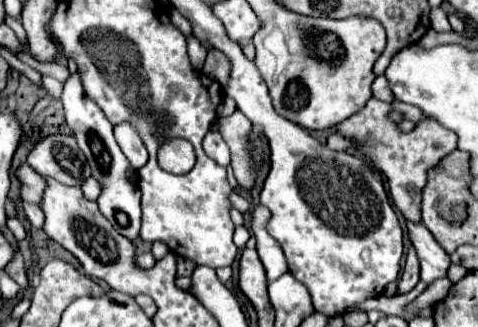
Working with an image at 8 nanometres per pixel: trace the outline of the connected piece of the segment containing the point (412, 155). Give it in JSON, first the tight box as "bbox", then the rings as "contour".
{"bbox":[335,98,457,222],"contour":[[[371,98],[357,114],[347,118],[345,122],[339,122],[335,130],[343,138],[353,140],[355,148],[365,158],[369,158],[377,170],[381,170],[387,176],[391,198],[395,206],[403,212],[403,216],[407,220],[419,222],[421,220],[421,190],[427,182],[427,170],[437,166],[445,154],[457,148],[457,136],[455,132],[443,128],[441,124],[429,118],[425,118],[419,126],[415,126],[407,134],[399,132],[397,124],[387,118],[389,112],[391,112],[391,106],[387,102]]]}

